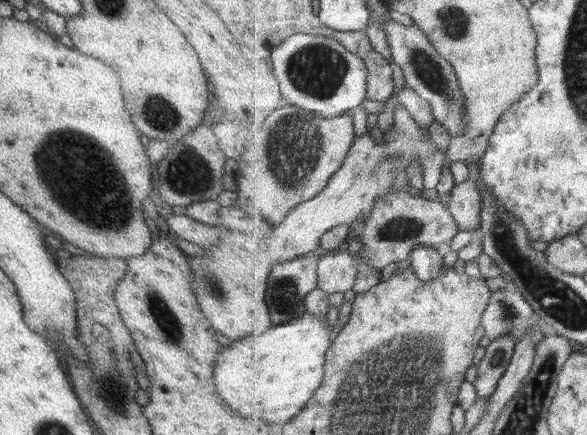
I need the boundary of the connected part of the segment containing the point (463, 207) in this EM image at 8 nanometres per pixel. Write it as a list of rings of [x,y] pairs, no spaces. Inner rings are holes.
[[[472,178],[465,180],[449,193],[446,205],[451,215],[456,219],[460,231],[470,231],[480,229],[481,225],[481,193]]]

